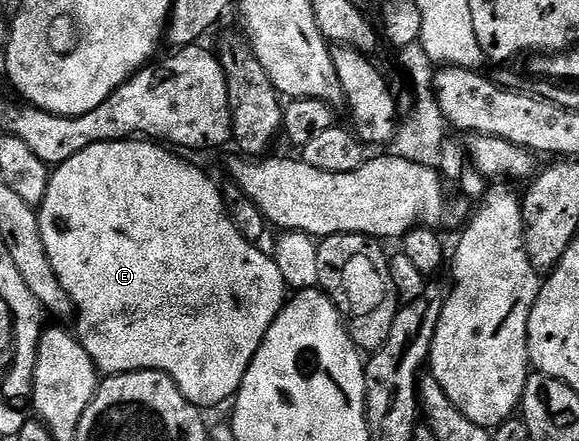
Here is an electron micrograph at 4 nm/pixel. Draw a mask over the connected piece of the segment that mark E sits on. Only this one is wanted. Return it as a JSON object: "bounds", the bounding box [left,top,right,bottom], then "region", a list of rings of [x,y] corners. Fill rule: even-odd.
{"bounds":[38,140,286,408],"region":[[[152,140],[99,142],[90,148],[86,148],[82,152],[78,152],[74,156],[70,156],[70,160],[66,160],[62,165],[55,167],[51,171],[48,180],[48,190],[45,193],[44,201],[38,207],[38,213],[40,215],[40,235],[42,236],[42,244],[46,244],[46,252],[50,256],[50,264],[54,268],[54,272],[58,276],[62,288],[67,292],[68,299],[74,307],[74,319],[76,318],[74,333],[79,338],[80,343],[86,348],[86,352],[90,356],[92,363],[95,364],[97,371],[101,375],[111,376],[114,374],[129,374],[135,370],[160,370],[166,376],[170,376],[174,380],[174,384],[178,384],[178,388],[186,396],[186,400],[190,400],[195,406],[207,408],[207,406],[220,406],[227,398],[229,401],[235,395],[236,391],[240,389],[242,380],[246,376],[246,372],[250,368],[250,364],[254,360],[258,348],[264,343],[266,332],[272,327],[274,320],[280,314],[281,308],[284,307],[286,301],[286,285],[281,272],[278,270],[278,264],[268,254],[267,256],[264,255],[259,250],[261,248],[259,245],[247,242],[238,232],[238,228],[234,228],[234,224],[228,218],[228,213],[224,207],[224,201],[220,195],[220,186],[217,183],[212,183],[198,167],[191,166],[188,162],[183,162],[179,156],[181,157],[179,153],[173,152],[171,149],[165,148],[163,145],[157,144]]]}

